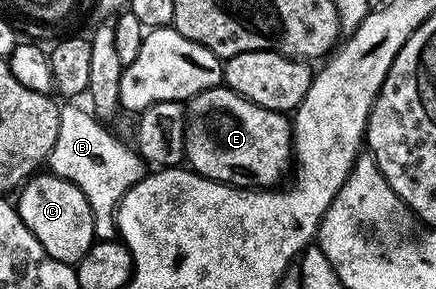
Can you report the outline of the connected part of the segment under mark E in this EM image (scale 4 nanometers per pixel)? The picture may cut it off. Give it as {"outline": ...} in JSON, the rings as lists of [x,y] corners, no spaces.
{"outline":[[[221,85],[187,100],[184,153],[187,166],[213,183],[272,189],[294,163],[292,125],[285,112],[262,109]]]}

